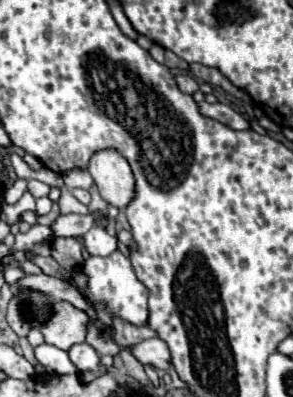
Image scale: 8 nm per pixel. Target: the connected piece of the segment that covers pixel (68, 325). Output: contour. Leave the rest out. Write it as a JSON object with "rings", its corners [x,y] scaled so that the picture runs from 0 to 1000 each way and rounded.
{"rings":[[[177,758],[164,798],[137,814],[157,864],[232,884],[259,864],[294,859],[300,793],[232,758]]]}

